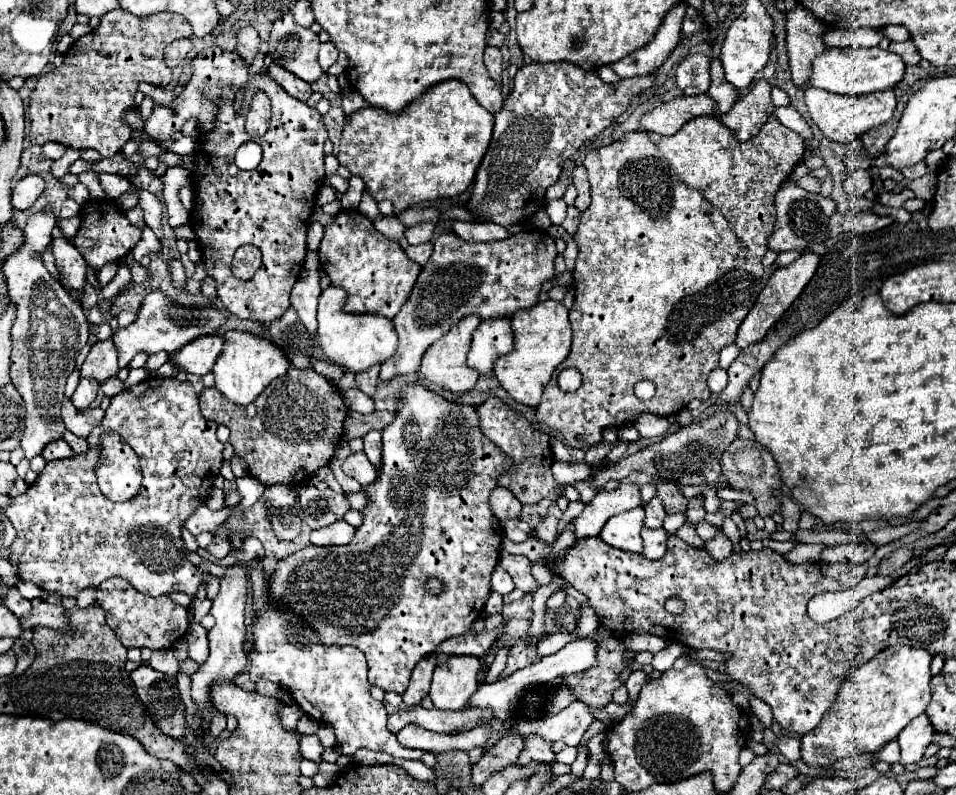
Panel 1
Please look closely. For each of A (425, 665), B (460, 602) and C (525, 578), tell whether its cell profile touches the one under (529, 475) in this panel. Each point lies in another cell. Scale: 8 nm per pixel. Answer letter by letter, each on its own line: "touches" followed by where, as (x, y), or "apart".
A: apart
B: touches (496, 445)
C: apart

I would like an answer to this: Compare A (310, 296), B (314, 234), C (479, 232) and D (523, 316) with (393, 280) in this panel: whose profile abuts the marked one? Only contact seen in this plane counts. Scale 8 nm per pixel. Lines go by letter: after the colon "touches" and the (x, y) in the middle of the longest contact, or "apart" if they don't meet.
A: touches (318, 259)
B: touches (321, 238)
C: apart
D: apart

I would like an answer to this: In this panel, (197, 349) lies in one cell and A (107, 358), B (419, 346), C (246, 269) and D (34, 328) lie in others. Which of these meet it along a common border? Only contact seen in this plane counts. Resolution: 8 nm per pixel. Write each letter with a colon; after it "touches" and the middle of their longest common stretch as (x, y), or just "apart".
A: apart
B: apart
C: apart
D: apart

